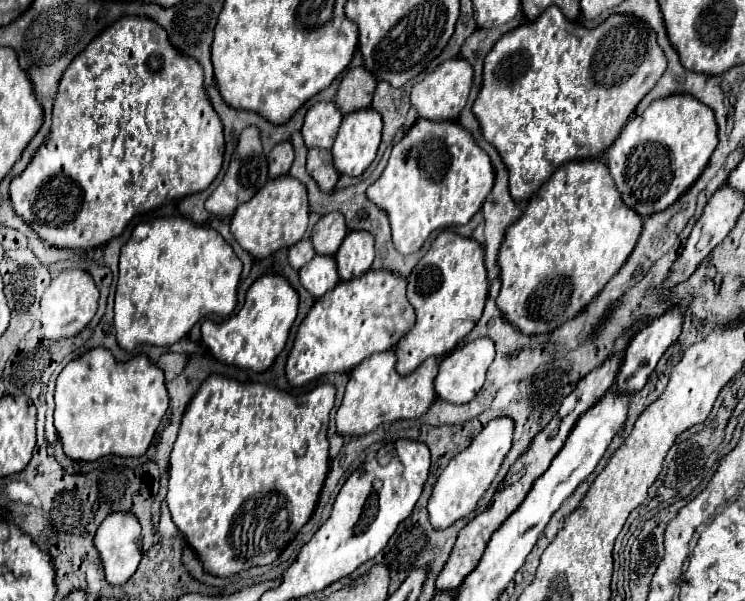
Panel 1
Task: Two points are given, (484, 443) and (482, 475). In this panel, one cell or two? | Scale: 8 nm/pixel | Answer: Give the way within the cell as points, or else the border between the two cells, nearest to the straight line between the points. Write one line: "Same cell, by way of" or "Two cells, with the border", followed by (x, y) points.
Same cell, by way of (482, 459)

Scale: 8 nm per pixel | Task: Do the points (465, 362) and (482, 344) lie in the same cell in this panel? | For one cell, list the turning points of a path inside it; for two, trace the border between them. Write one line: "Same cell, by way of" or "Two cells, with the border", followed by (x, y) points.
Same cell, by way of (465, 359)

